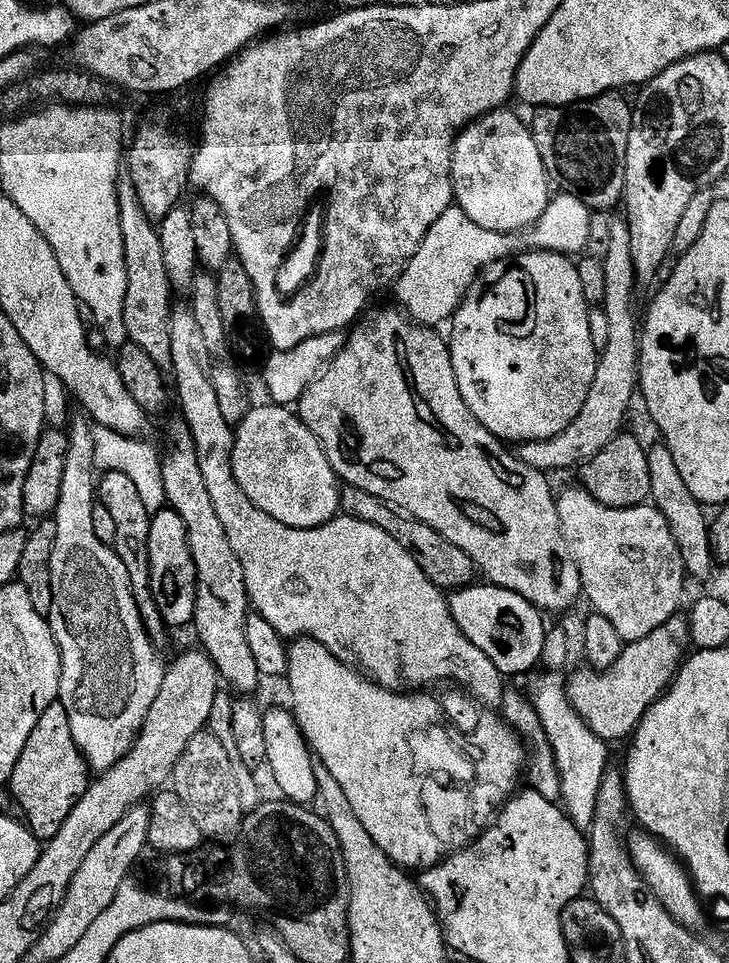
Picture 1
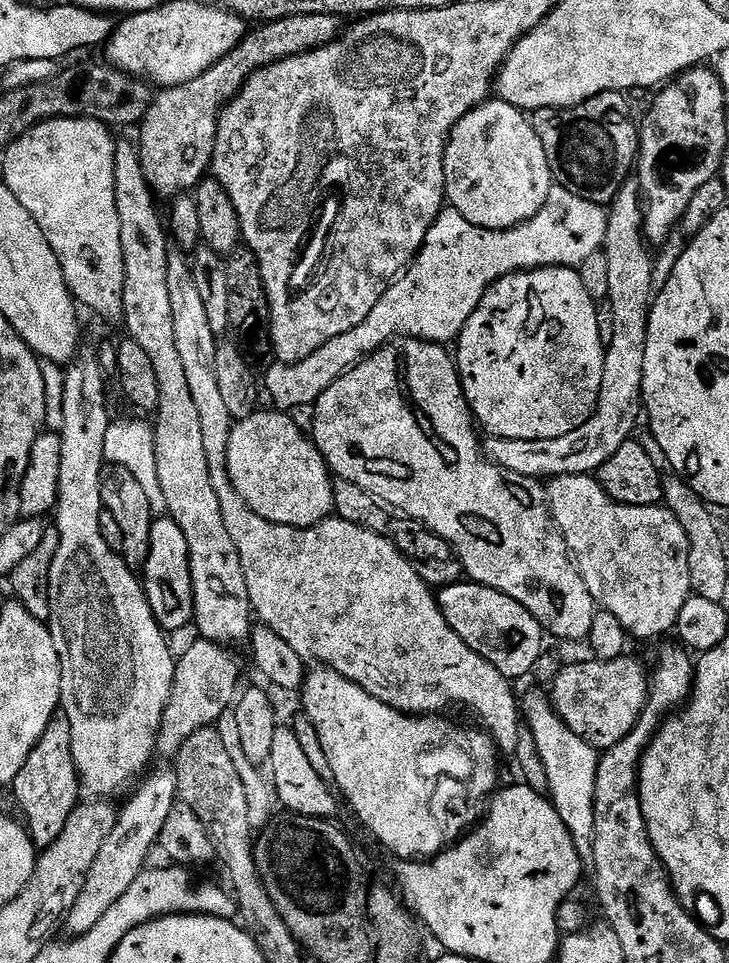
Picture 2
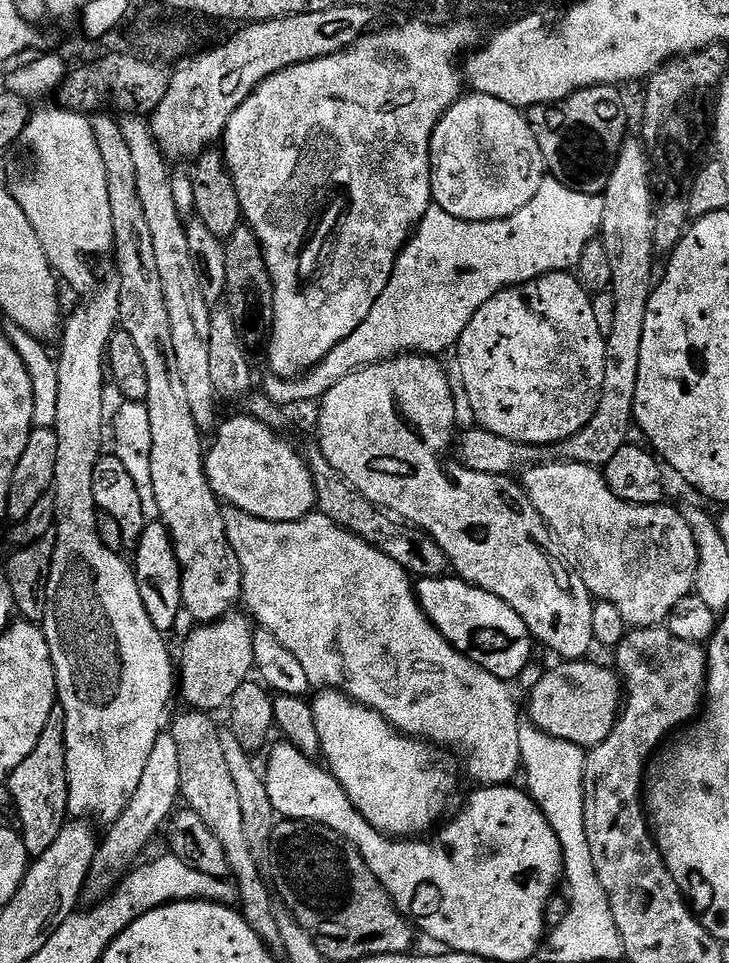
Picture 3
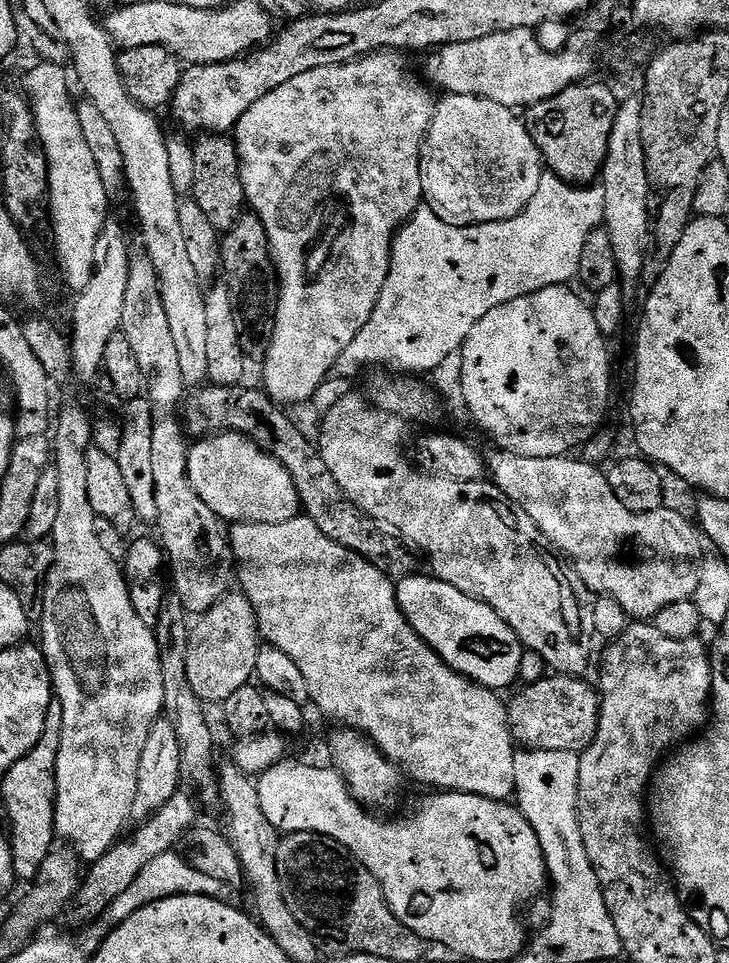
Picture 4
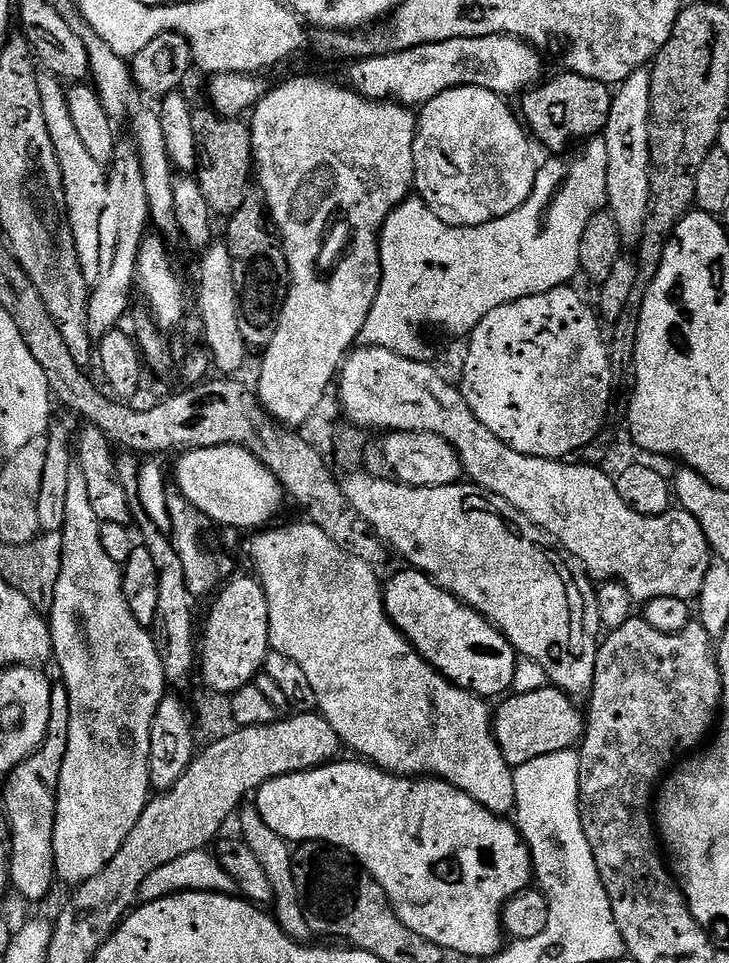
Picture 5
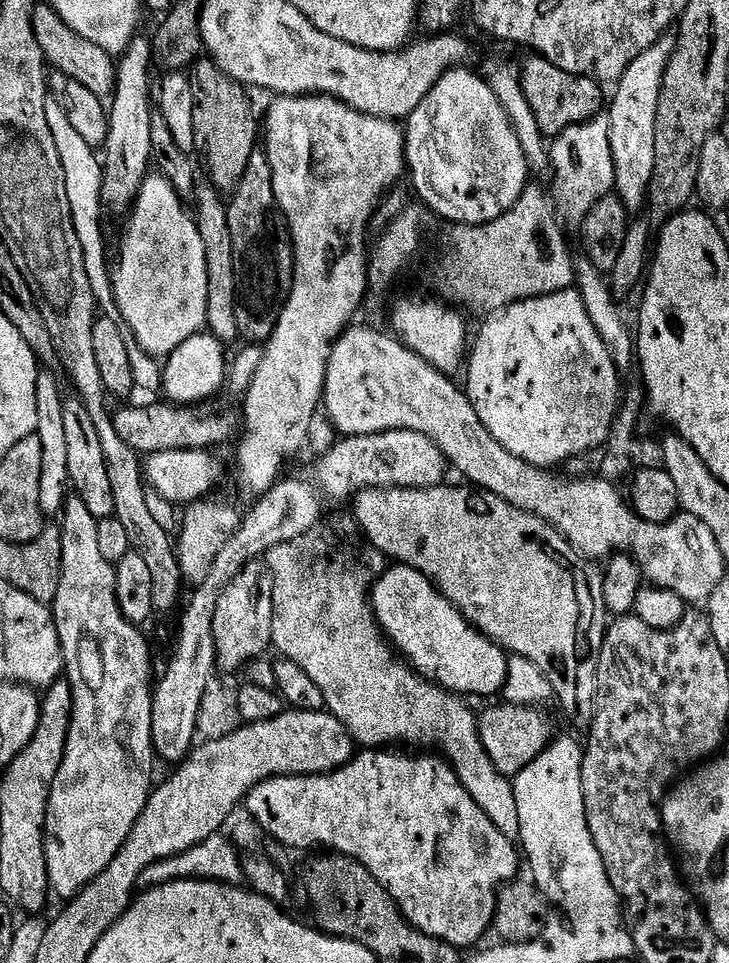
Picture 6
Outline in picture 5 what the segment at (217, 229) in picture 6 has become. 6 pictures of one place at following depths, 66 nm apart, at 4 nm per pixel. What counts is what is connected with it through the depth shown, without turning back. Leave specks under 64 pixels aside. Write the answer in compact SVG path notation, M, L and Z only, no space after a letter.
M212 242L199 253L200 269L196 272L196 308L200 311L200 328L204 331L204 344L213 369L220 374L236 374L248 360L250 349L242 338L238 323L238 290L234 286L234 266L227 243Z

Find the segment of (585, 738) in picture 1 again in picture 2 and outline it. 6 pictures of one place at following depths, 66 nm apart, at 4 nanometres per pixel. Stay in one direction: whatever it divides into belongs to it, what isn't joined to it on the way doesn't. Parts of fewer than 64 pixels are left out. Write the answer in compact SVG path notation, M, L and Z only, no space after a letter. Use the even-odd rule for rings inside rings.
M532 686L528 696L532 700L523 701L522 716L526 726L532 731L534 742L538 746L538 754L542 758L542 766L546 770L548 783L547 795L553 806L558 810L562 822L566 822L566 830L574 840L581 860L590 862L594 858L594 790L596 775L600 765L597 749L587 744L574 730L570 730L560 721L551 703L545 699L543 687ZM544 696L544 700L542 699Z

